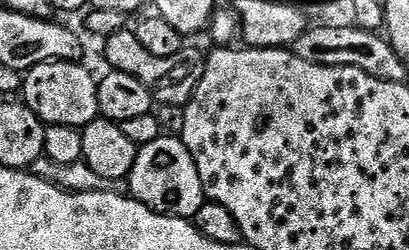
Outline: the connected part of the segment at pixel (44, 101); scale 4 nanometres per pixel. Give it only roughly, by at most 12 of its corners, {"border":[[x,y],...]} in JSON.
{"border":[[73,60],[23,76],[22,103],[48,126],[100,119],[99,80]]}

